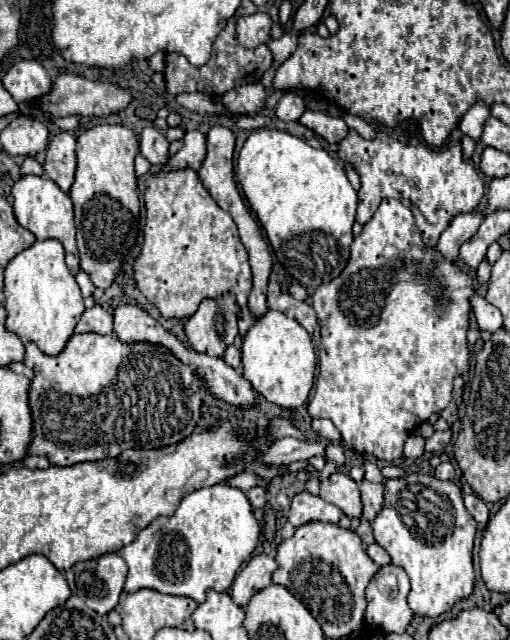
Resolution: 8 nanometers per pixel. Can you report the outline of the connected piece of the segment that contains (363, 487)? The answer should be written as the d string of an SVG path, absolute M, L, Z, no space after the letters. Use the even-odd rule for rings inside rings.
M364 479L358 483L358 487L362 493L362 503L364 503L362 519L372 521L384 507L384 483L370 483Z

